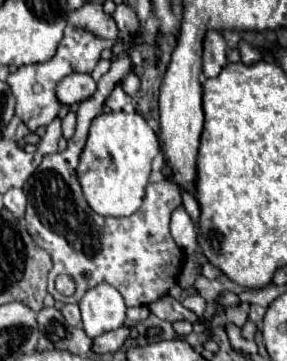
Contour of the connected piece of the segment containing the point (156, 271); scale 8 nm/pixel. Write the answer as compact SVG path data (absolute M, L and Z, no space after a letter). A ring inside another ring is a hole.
M131 47L129 51L123 51L121 55L117 55L113 61L111 61L111 69L97 81L97 91L87 97L85 101L79 103L79 109L77 109L77 131L73 135L73 139L69 139L69 145L63 153L53 153L53 155L47 155L43 159L43 163L37 167L37 171L29 177L29 181L25 183L25 191L27 191L27 213L25 213L25 221L27 221L27 231L31 235L31 239L35 241L37 247L45 249L51 259L53 259L53 269L49 271L49 293L57 299L57 301L63 301L63 303L79 303L81 295L95 287L97 283L105 281L109 285L113 285L125 299L125 305L127 307L135 307L135 305L149 305L153 301L157 301L159 297L163 297L175 283L177 283L177 275L179 275L179 269L181 269L181 259L183 259L183 253L181 249L175 245L173 241L173 267L171 267L171 235L169 235L169 217L173 213L173 209L177 209L181 205L181 191L179 187L165 179L161 183L149 183L147 185L147 191L145 191L145 197L143 197L143 205L139 207L137 213L129 215L129 217L101 217L97 215L85 201L83 193L81 193L81 185L77 181L77 165L79 165L79 157L83 153L83 147L85 147L85 141L87 141L87 133L89 133L89 125L91 121L101 113L103 105L105 105L105 99L109 97L109 93L113 91L113 87L117 83L121 83L131 71L133 71L133 59L131 59L131 51L135 47ZM61 273L67 273L71 275L75 281L77 281L77 291L73 297L63 297L55 291L55 277L61 275Z

